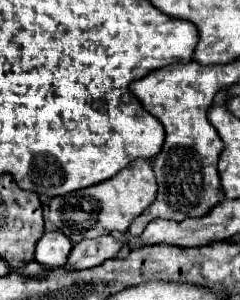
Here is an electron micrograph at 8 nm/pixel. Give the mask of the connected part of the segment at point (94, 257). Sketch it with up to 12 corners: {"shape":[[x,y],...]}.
{"shape":[[112,236],[78,242],[68,268],[94,268],[124,244]]}

